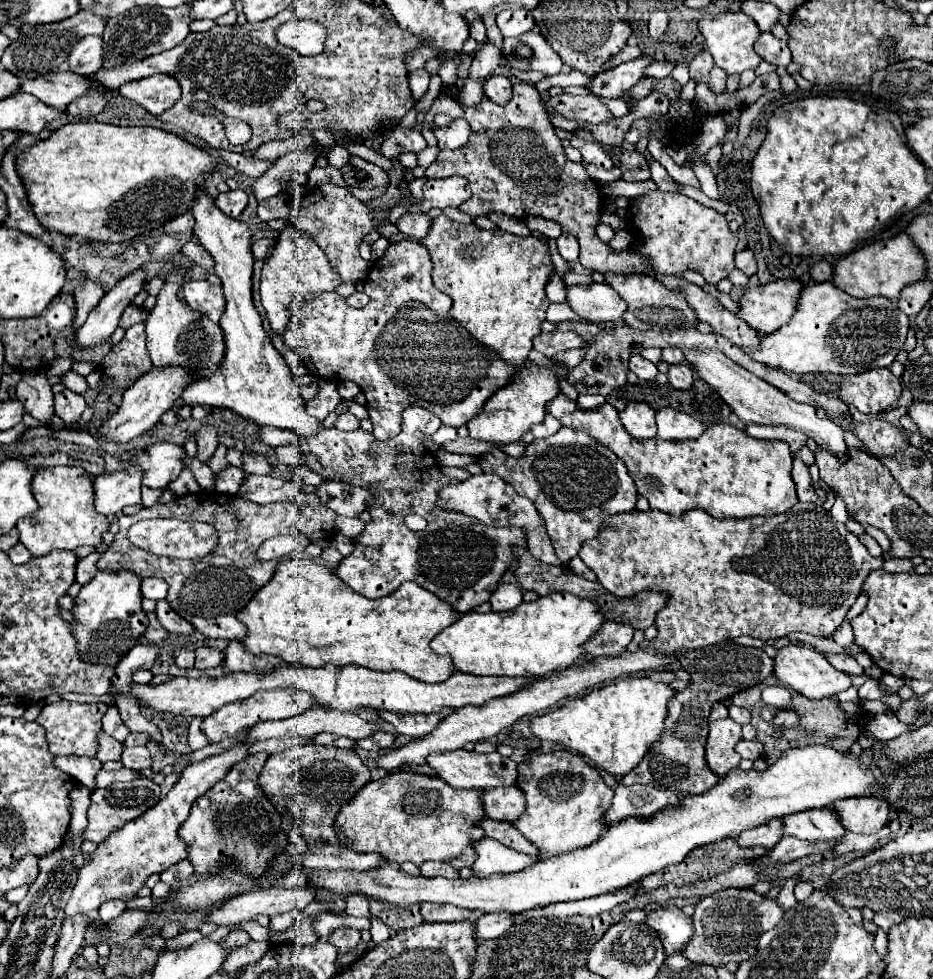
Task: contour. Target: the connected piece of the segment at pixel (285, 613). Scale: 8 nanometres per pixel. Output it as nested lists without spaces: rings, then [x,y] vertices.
[[[312,559],[280,561],[274,577],[254,595],[250,605],[238,613],[238,621],[242,621],[248,629],[246,637],[240,639],[240,643],[252,655],[268,653],[280,657],[290,665],[306,665],[306,667],[324,667],[332,663],[336,667],[362,665],[374,671],[402,671],[412,679],[424,683],[442,683],[454,673],[450,657],[436,655],[430,649],[430,641],[440,633],[440,629],[452,625],[458,617],[460,615],[452,611],[452,607],[446,601],[438,599],[426,589],[420,589],[420,585],[416,583],[402,583],[394,593],[374,601],[366,599],[360,593],[352,591],[328,567],[314,563]]]

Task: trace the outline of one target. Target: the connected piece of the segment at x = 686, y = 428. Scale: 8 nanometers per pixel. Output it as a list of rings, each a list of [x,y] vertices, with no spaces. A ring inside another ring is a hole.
[[[658,409],[656,425],[658,437],[662,439],[696,439],[704,433],[704,425],[700,421],[676,409]]]

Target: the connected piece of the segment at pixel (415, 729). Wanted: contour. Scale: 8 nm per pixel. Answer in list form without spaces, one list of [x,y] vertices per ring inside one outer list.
[[[440,709],[438,713],[384,713],[380,711],[380,719],[384,719],[386,723],[390,723],[396,733],[402,733],[402,735],[408,735],[408,737],[424,737],[428,735],[446,715],[450,715],[452,709]]]

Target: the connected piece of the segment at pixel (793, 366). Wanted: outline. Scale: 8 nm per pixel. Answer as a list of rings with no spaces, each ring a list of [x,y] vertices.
[[[830,281],[812,283],[800,291],[796,313],[790,317],[788,325],[780,327],[772,335],[764,335],[758,347],[740,347],[750,359],[762,363],[772,369],[782,369],[790,373],[840,373],[854,375],[878,367],[890,367],[896,355],[902,351],[908,333],[908,317],[896,307],[894,301],[884,297],[872,299],[856,299],[840,289],[836,289]]]

